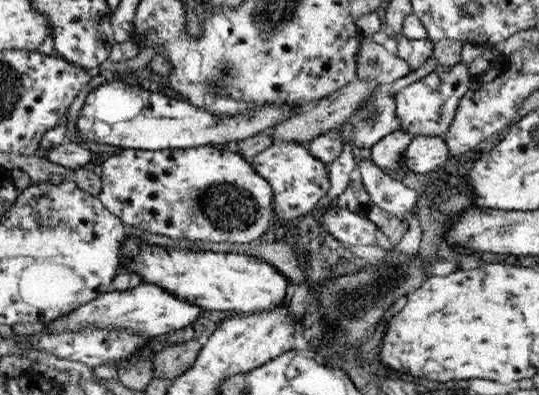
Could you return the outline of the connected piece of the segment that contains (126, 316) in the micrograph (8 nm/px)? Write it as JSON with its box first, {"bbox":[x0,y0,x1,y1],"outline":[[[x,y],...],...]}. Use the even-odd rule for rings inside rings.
{"bbox":[43,282,205,338],"outline":[[[142,282],[139,286],[130,290],[114,291],[110,289],[106,294],[98,296],[95,300],[91,300],[91,302],[79,306],[71,313],[51,322],[43,332],[81,331],[87,324],[97,325],[99,329],[121,329],[123,327],[127,331],[131,331],[133,335],[153,338],[192,326],[200,318],[203,311],[205,309],[201,309],[199,305],[177,299],[175,295],[167,293],[163,288],[152,282]]]}

